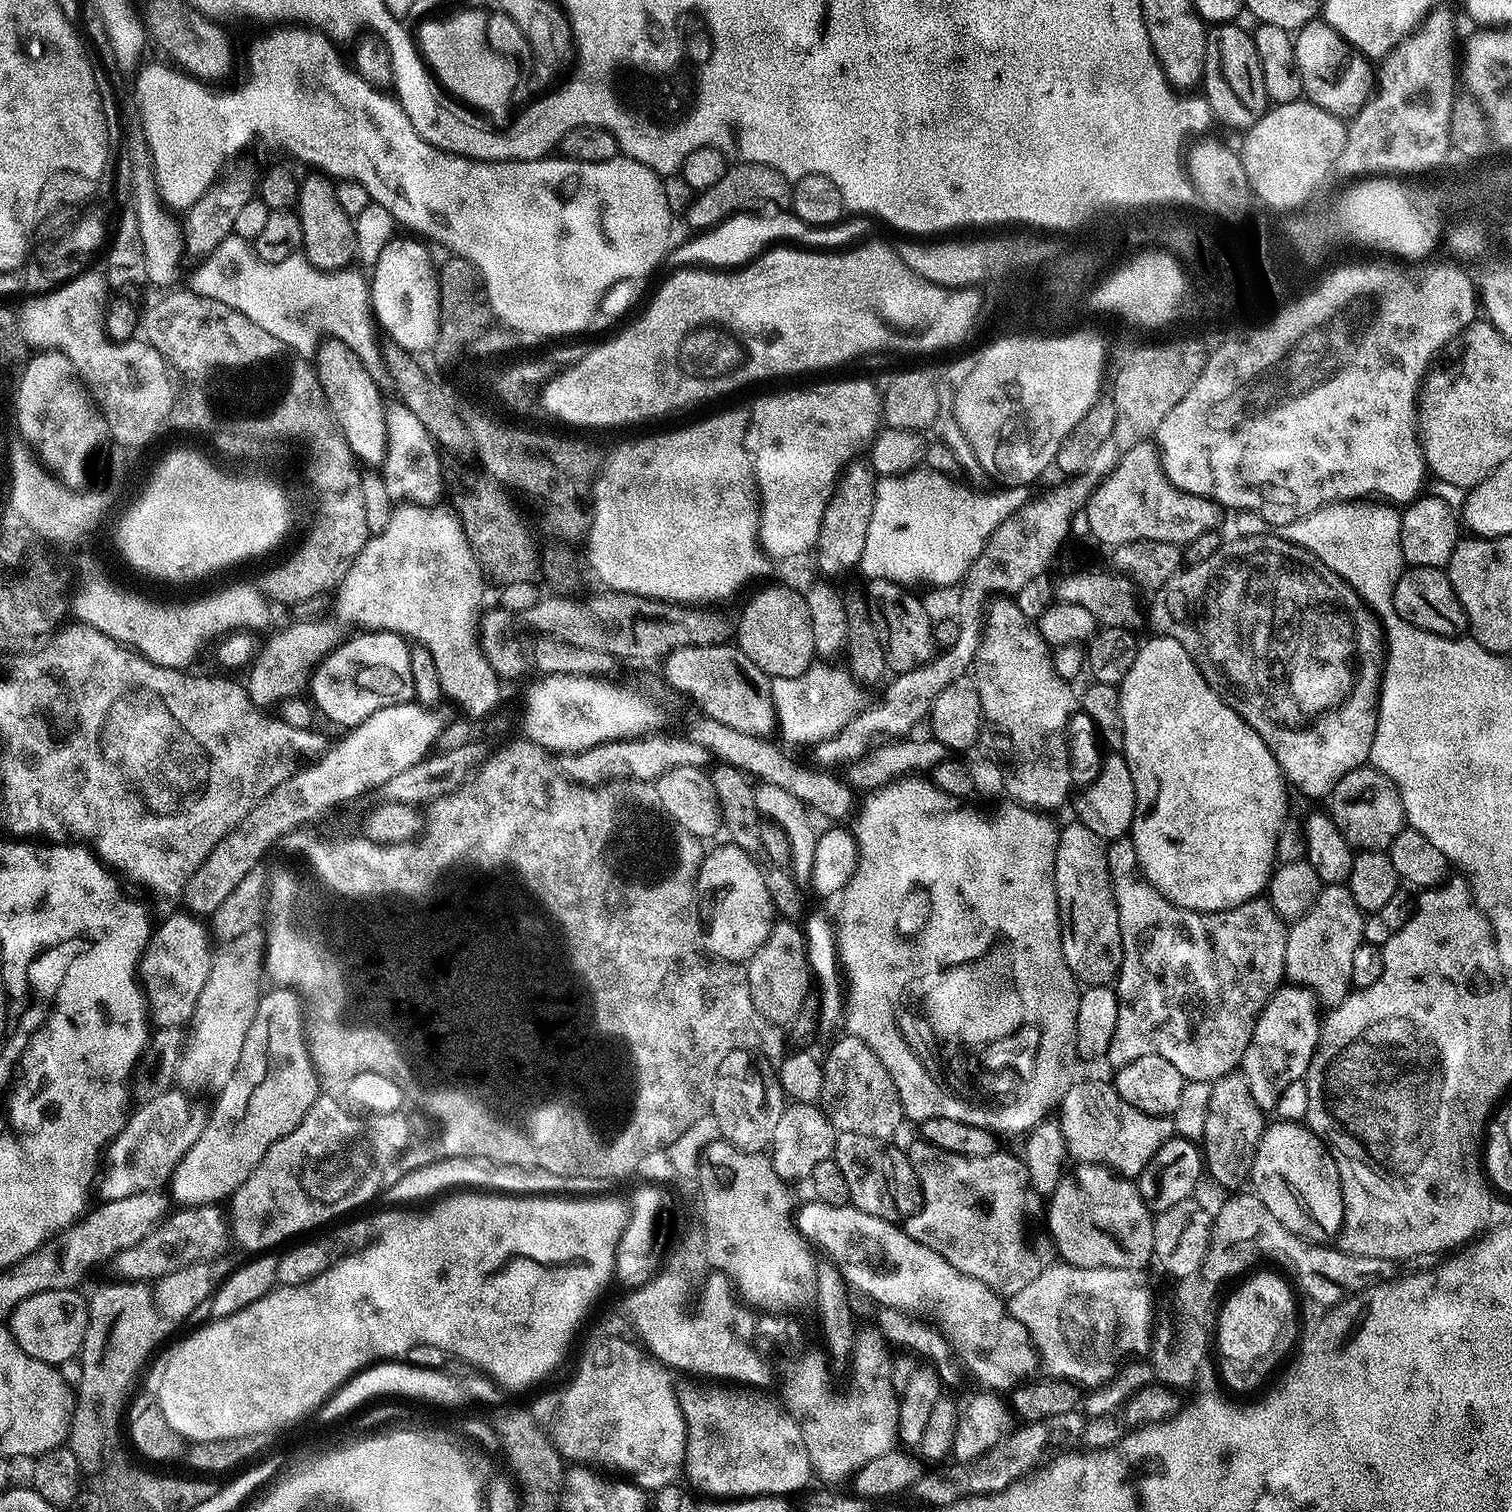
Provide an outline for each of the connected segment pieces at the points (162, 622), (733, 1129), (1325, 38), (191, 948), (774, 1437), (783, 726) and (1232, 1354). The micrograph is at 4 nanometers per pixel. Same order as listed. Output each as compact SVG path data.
M90 582L81 597L73 592L70 596L71 613L73 610L79 623L89 624L94 630L114 638L158 666L181 670L188 666L188 659L207 640L215 641L235 632L259 633L259 628L266 627L272 620L268 607L268 597L255 583L228 584L209 596L200 596L185 604L166 602L162 608L152 608L152 604L125 596L105 583Z
M740 1064L733 1072L726 1072L717 1075L712 1085L711 1119L718 1122L721 1137L735 1148L763 1153L771 1145L774 1130L786 1107L780 1081L756 1064Z
M1323 19L1311 20L1295 29L1292 54L1301 93L1309 102L1330 114L1341 118L1355 116L1374 91L1373 65L1355 51L1347 40L1343 40L1331 23Z
M179 910L155 925L138 965L146 1012L157 1029L180 1028L195 1010L202 988L210 976L214 948L208 945L210 932L199 915Z
M688 1378L685 1379L685 1381L685 1384L683 1385L681 1383L676 1390L678 1406L682 1406L682 1418L686 1422L686 1434L688 1435L688 1437L686 1438L686 1458L684 1459L684 1472L686 1473L686 1480L688 1476L689 1482L687 1481L687 1483L691 1485L691 1487L695 1489L697 1493L705 1492L705 1494L708 1495L705 1497L708 1498L747 1498L749 1496L779 1496L781 1498L788 1498L791 1497L791 1492L798 1492L798 1494L800 1494L803 1493L805 1489L809 1487L809 1485L807 1484L810 1483L811 1480L814 1480L814 1473L812 1471L812 1463L810 1462L810 1454L806 1450L806 1442L804 1441L804 1431L800 1428L800 1421L797 1420L796 1417L788 1411L787 1407L785 1407L785 1405L781 1403L779 1399L776 1399L777 1401L771 1400L771 1398L767 1396L769 1394L767 1391L757 1390L755 1388L750 1388L747 1386L733 1386L731 1383L728 1382L701 1382L699 1379L696 1378Z
M813 663L798 678L775 678L771 681L772 704L776 707L779 735L819 742L838 734L846 722L850 722L862 711L860 703L864 696L860 693L861 685L856 677L847 667L827 668L824 664L827 663Z
M1268 1271L1272 1272L1256 1272L1249 1280L1241 1279L1241 1284L1229 1294L1228 1301L1220 1308L1216 1334L1214 1330L1214 1344L1220 1347L1225 1361L1241 1366L1253 1364L1277 1347L1276 1339L1292 1312L1294 1288L1279 1271Z

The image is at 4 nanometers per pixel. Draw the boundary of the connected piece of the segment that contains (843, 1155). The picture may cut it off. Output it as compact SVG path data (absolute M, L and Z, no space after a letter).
M842 1132L836 1137L834 1159L846 1178L850 1202L858 1210L893 1222L903 1222L919 1210L922 1203L920 1183L903 1147L895 1148L888 1140L870 1138L866 1134Z

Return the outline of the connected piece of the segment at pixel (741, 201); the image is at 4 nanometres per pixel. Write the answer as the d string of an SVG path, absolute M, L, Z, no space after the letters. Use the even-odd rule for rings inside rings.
M736 162L729 167L726 174L722 174L722 178L718 178L718 182L714 182L714 186L710 186L706 191L699 193L693 199L693 202L686 213L686 219L692 230L707 230L715 228L722 221L728 219L729 216L739 213L747 204L777 204L778 207L787 209L792 202L792 185L793 181L788 180L778 170L774 170L770 166L762 166L761 164L746 164Z

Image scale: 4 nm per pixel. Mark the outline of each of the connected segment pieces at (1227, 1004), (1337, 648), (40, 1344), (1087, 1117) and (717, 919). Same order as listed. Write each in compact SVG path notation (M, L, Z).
M1131 839L1114 840L1108 844L1108 865L1110 866L1110 882L1114 890L1114 898L1118 906L1118 930L1122 934L1122 966L1120 975L1114 981L1116 997L1118 998L1118 1026L1114 1026L1114 1038L1108 1047L1107 1063L1112 1063L1113 1069L1126 1066L1138 1058L1157 1056L1166 1058L1166 1062L1173 1064L1182 1074L1185 1081L1211 1084L1213 1080L1222 1078L1228 1072L1237 1071L1244 1059L1244 1051L1252 1037L1256 1019L1268 1005L1268 999L1276 993L1285 979L1284 967L1286 966L1286 938L1289 925L1276 913L1267 898L1247 900L1242 906L1222 910L1221 912L1195 912L1179 908L1172 904L1156 889L1149 880L1145 880L1140 871L1138 854L1134 850Z
M1265 534L1250 538L1232 538L1229 544L1228 541L1221 543L1220 549L1210 554L1210 558L1177 572L1164 587L1155 589L1152 616L1150 612L1150 624L1152 620L1153 628L1151 631L1182 642L1182 650L1190 654L1208 685L1255 730L1262 742L1266 742L1270 754L1274 754L1280 771L1284 773L1285 781L1293 789L1298 788L1306 796L1327 797L1332 787L1350 770L1363 768L1369 763L1370 746L1376 733L1376 705L1380 695L1382 657L1385 655L1386 645L1376 613L1337 572L1319 563L1305 548L1276 536Z
M50 1290L46 1294L34 1294L34 1298L26 1298L26 1302L19 1304L10 1317L12 1337L16 1340L16 1345L26 1354L30 1354L30 1358L38 1358L53 1366L64 1366L71 1356L73 1359L84 1341L88 1321L88 1305L85 1297L80 1297L80 1294L76 1290Z
M1077 1079L1066 1090L1058 1107L1058 1123L1068 1147L1068 1156L1082 1164L1102 1164L1129 1178L1139 1177L1144 1167L1165 1140L1174 1136L1173 1121L1166 1116L1151 1116L1134 1110L1124 1102L1115 1083Z
M725 842L705 855L696 879L699 911L706 931L702 944L709 956L747 962L766 942L774 923L774 907L759 863L736 844Z

